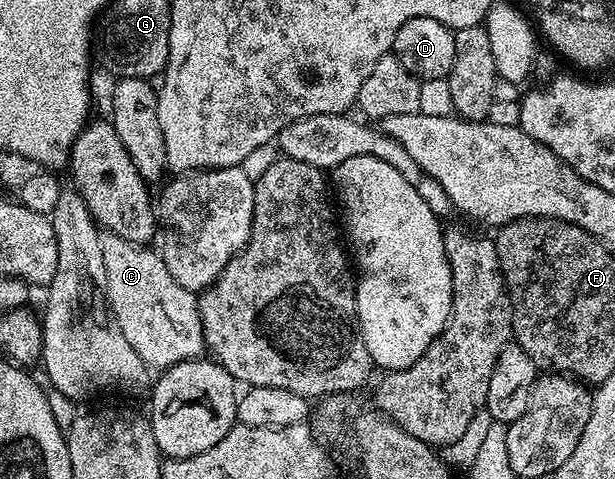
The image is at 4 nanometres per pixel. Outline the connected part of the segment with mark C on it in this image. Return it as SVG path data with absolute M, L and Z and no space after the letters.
M108 233L100 238L109 307L114 321L135 353L150 369L173 367L188 359L198 358L206 350L197 308L198 296L183 289L183 285L171 277L171 269L167 269L156 250L152 251L152 246L132 243Z

